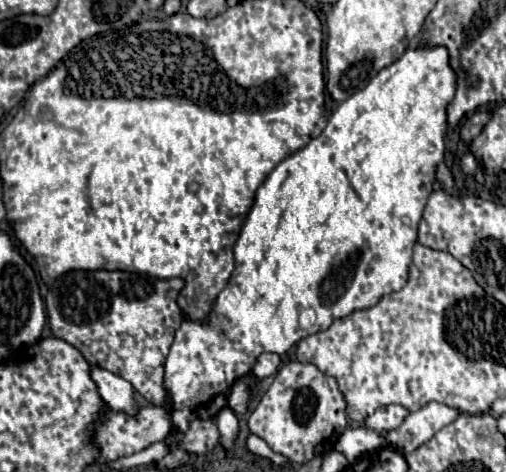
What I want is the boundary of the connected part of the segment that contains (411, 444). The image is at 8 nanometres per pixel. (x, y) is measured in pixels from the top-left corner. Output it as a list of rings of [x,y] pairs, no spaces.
[[[427,403],[419,411],[409,413],[409,417],[393,431],[387,433],[387,441],[393,449],[403,455],[415,451],[419,445],[427,443],[439,429],[455,421],[459,413],[443,403]]]

